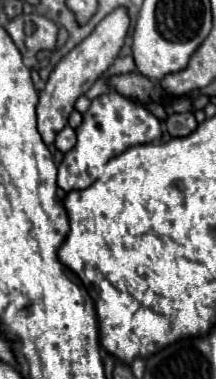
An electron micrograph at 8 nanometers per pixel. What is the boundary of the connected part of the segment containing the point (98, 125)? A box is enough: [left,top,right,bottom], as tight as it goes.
[58,93,162,191]

